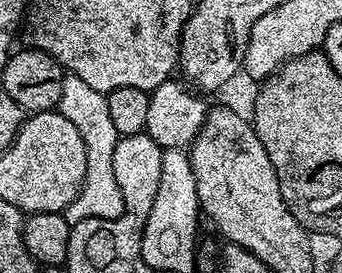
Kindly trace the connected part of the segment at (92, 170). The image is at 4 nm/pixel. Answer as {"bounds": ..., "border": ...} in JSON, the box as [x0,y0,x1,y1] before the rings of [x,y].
{"bounds":[57,74,123,223],"border":[[[67,74],[61,84],[61,100],[57,107],[57,113],[65,116],[65,120],[73,123],[73,128],[77,128],[77,132],[81,132],[81,140],[85,140],[85,180],[81,192],[73,200],[73,204],[69,204],[65,211],[65,217],[68,222],[75,223],[77,221],[86,220],[89,217],[117,218],[123,214],[123,202],[121,188],[117,186],[117,179],[113,174],[113,152],[117,146],[121,135],[117,132],[117,128],[113,124],[113,119],[109,117],[109,106],[107,104],[107,95],[97,92],[97,88],[89,88],[89,84],[85,84],[85,80],[81,80],[75,74]]]}

